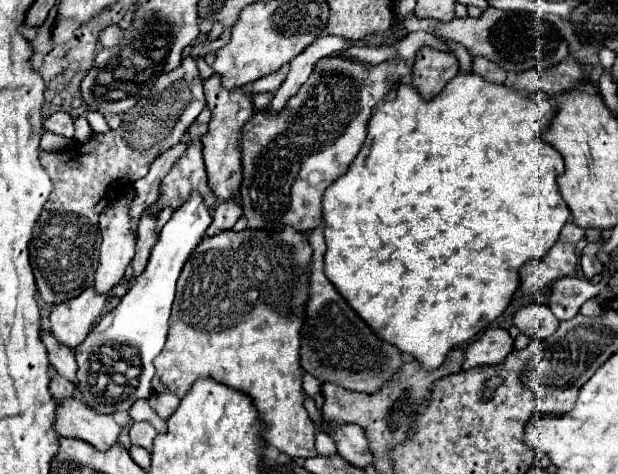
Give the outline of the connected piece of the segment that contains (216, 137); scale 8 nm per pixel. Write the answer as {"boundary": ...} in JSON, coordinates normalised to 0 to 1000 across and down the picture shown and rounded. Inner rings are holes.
{"boundary":[[[354,158],[332,167],[328,184],[332,184],[335,226],[341,234],[338,281],[325,293],[328,335],[338,365],[338,395],[354,420],[374,420],[380,407],[387,407],[387,390],[390,390],[390,272],[396,255],[403,255],[413,238],[409,205],[396,188],[367,192],[358,179]]]}

